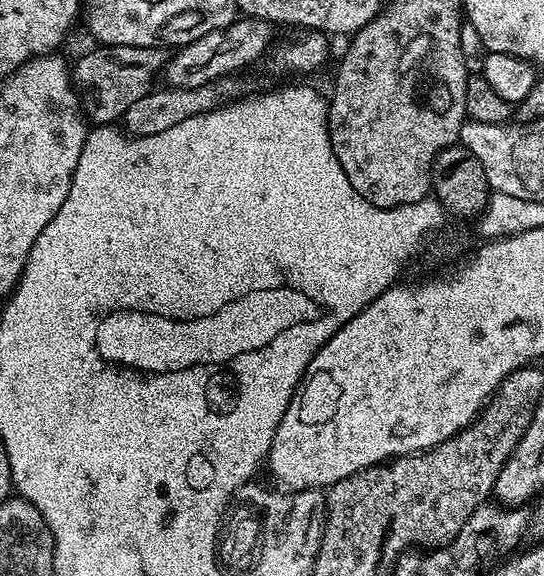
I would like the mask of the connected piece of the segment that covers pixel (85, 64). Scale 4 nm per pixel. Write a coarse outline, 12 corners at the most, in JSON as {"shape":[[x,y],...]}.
{"shape":[[98,45],[72,65],[82,108],[114,125],[155,88],[165,48]]}

